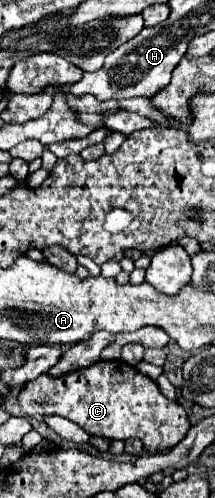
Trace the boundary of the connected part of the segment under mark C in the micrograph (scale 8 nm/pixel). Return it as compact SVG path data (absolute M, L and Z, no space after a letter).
M98 361L86 369L66 373L66 377L50 377L44 373L24 385L18 395L18 405L24 417L32 417L36 421L44 421L48 415L60 415L78 423L88 435L110 441L136 437L144 443L148 453L172 449L190 429L188 415L180 403L166 399L156 381L130 365L122 365L120 361Z

